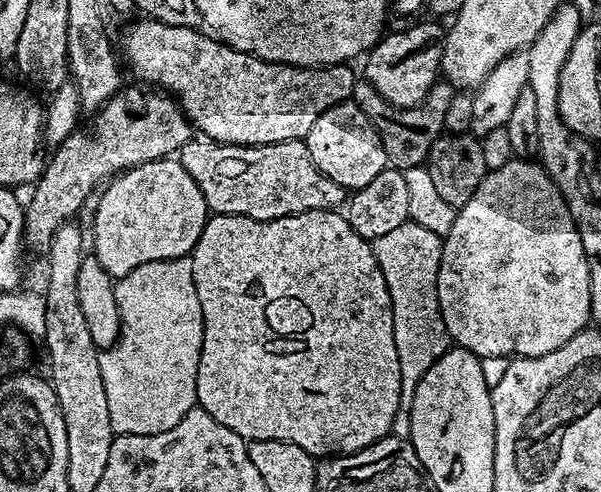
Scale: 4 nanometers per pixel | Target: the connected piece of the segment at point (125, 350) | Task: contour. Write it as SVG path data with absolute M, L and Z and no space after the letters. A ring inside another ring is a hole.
M191 257L172 258L169 261L151 261L150 264L142 264L134 268L126 276L115 281L115 302L120 313L120 333L116 342L107 348L100 350L100 367L102 368L102 388L106 388L106 404L110 413L111 428L115 435L157 435L158 432L169 431L197 405L197 374L198 360L201 359L202 336L204 335L204 321L202 320L202 308L198 304L198 292L194 288L194 276L192 275Z

